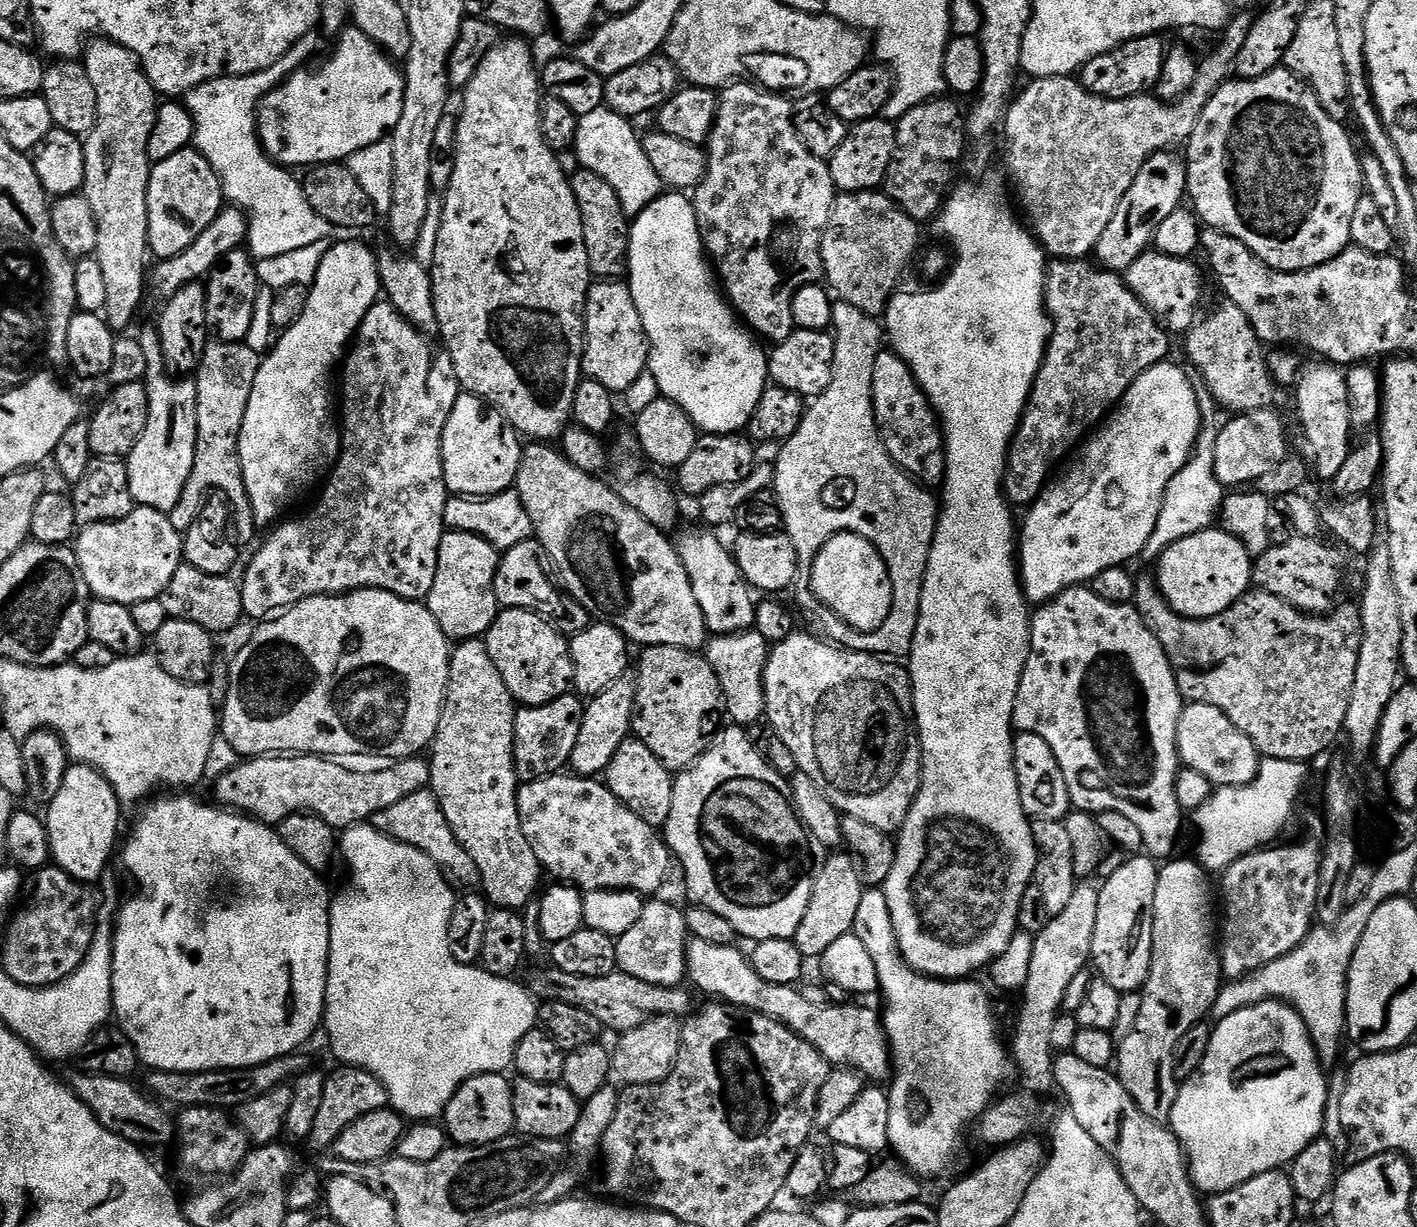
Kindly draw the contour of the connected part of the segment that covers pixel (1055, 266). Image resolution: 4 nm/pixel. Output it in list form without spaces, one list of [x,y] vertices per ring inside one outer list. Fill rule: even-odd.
[[[1053,259],[1051,263],[1047,265],[1046,275],[1044,277],[1044,307],[1048,309],[1048,315],[1052,317],[1052,337],[1048,339],[1048,348],[1044,352],[1044,361],[1038,370],[1036,380],[1032,384],[1032,393],[1028,399],[1024,417],[1020,419],[1020,425],[1016,431],[1016,436],[1012,440],[1012,445],[1008,448],[1008,469],[1004,472],[1004,497],[1008,500],[1009,505],[1012,506],[1017,506],[1016,504],[1024,504],[1023,506],[1035,504],[1036,499],[1040,497],[1041,492],[1044,491],[1046,485],[1049,483],[1050,477],[1057,471],[1056,463],[1058,463],[1064,455],[1067,457],[1069,453],[1071,453],[1073,449],[1075,449],[1077,445],[1079,445],[1081,441],[1083,441],[1085,437],[1115,409],[1120,399],[1128,395],[1130,386],[1141,374],[1153,368],[1154,365],[1165,363],[1165,361],[1169,359],[1168,339],[1170,339],[1170,336],[1164,325],[1156,319],[1155,314],[1132,293],[1123,275],[1101,270],[1095,263],[1089,262],[1087,259]]]

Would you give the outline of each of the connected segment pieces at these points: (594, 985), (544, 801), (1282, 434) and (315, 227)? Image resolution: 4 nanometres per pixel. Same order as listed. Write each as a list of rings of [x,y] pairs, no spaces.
[[[547,966],[540,968],[532,976],[530,991],[541,1001],[561,1000],[570,1002],[572,1006],[582,1006],[582,1010],[590,1010],[594,1018],[605,1028],[613,1028],[616,1034],[623,1034],[640,1028],[654,1016],[674,1016],[684,1018],[693,1011],[692,996],[687,987],[663,988],[650,982],[642,982],[642,978],[634,978],[622,971],[614,971],[602,978],[582,978],[578,974],[566,974],[561,968]]]
[[[557,774],[555,776],[547,776],[541,780],[529,780],[517,791],[518,798],[518,814],[520,815],[520,825],[526,834],[526,838],[530,842],[530,846],[534,850],[534,854],[538,858],[541,869],[545,873],[548,872],[557,881],[573,885],[584,892],[593,892],[599,888],[621,888],[622,890],[631,890],[638,892],[641,896],[648,898],[656,892],[664,884],[664,879],[668,876],[672,864],[674,868],[674,857],[661,833],[657,829],[650,827],[646,822],[642,822],[642,818],[638,818],[638,814],[634,814],[623,804],[611,790],[608,789],[607,783],[601,782],[596,778],[585,778],[575,774]]]
[[[1276,410],[1242,412],[1231,417],[1228,425],[1223,425],[1214,446],[1214,474],[1225,489],[1236,490],[1241,486],[1252,486],[1262,474],[1274,470],[1290,454],[1288,432],[1284,420]]]
[[[319,31],[307,32],[274,66],[249,76],[223,76],[207,80],[184,93],[182,103],[194,118],[195,151],[210,162],[220,180],[229,205],[241,208],[249,217],[247,245],[258,260],[280,256],[331,237],[333,227],[310,205],[303,183],[289,169],[269,160],[256,130],[260,100],[270,90],[301,71],[320,48]]]

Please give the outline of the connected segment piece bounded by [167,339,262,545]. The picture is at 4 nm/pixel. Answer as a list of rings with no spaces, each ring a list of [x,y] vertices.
[[[213,339],[206,346],[206,354],[202,354],[200,367],[194,373],[196,381],[194,470],[190,470],[190,478],[186,482],[186,490],[182,490],[182,498],[178,498],[178,506],[174,506],[174,510],[167,513],[174,530],[181,534],[187,532],[198,518],[209,495],[207,492],[211,488],[217,488],[218,491],[225,492],[220,494],[226,497],[230,505],[230,512],[234,517],[235,539],[244,545],[250,543],[256,536],[258,525],[254,518],[254,510],[250,506],[250,498],[246,494],[240,465],[240,431],[246,418],[246,406],[250,406],[250,390],[254,390],[254,378],[258,378],[261,363],[262,356],[255,353],[245,342],[231,344]]]

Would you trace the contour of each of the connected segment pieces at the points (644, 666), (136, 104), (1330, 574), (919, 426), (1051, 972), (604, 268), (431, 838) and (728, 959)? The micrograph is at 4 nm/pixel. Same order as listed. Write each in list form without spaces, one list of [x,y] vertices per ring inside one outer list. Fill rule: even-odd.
[[[648,646],[640,656],[640,669],[634,673],[636,682],[636,711],[632,713],[632,732],[641,740],[664,765],[673,770],[683,770],[692,765],[699,756],[712,747],[718,733],[725,727],[728,707],[724,691],[700,652],[687,652],[674,646]]]
[[[92,38],[87,41],[82,53],[82,63],[86,74],[90,74],[90,83],[94,85],[94,94],[98,94],[98,122],[94,130],[84,140],[86,150],[86,178],[82,194],[94,214],[98,242],[94,258],[102,266],[102,275],[106,281],[106,302],[102,315],[113,332],[124,334],[136,320],[140,312],[140,303],[146,292],[146,277],[150,272],[150,249],[148,247],[148,183],[152,177],[154,161],[148,156],[150,130],[154,130],[158,93],[156,87],[148,81],[148,75],[140,60],[133,52],[126,50],[118,42],[107,38]]]
[[[1295,534],[1289,535],[1289,537],[1289,540],[1284,540],[1281,544],[1273,543],[1264,554],[1254,560],[1252,565],[1253,585],[1261,592],[1269,592],[1285,600],[1287,604],[1293,604],[1302,612],[1327,613],[1337,603],[1338,597],[1336,595],[1339,594],[1340,587],[1344,584],[1345,553],[1335,543],[1332,543],[1333,545],[1327,544],[1322,540],[1323,538],[1300,537]]]
[[[881,350],[878,354],[874,362],[872,401],[880,437],[893,462],[913,480],[925,486],[939,485],[946,470],[944,429],[928,395],[914,378],[910,366],[897,352]]]
[[[1092,882],[1077,883],[1070,903],[1062,914],[1051,917],[1047,926],[1035,935],[1030,972],[1022,989],[1024,1001],[1020,1004],[1020,1017],[1016,1020],[1016,1037],[1010,1040],[1010,1056],[1020,1063],[1023,1087],[1033,1094],[1048,1094],[1053,1091],[1052,1061],[1054,1049],[1050,1042],[1057,1016],[1064,1008],[1066,990],[1077,974],[1089,967],[1094,946],[1094,926],[1098,923],[1099,887]]]
[[[580,168],[570,179],[574,198],[578,202],[578,210],[582,214],[586,254],[593,277],[623,277],[628,270],[630,218],[622,210],[622,202],[618,202],[618,194],[614,190],[614,186],[610,186],[610,182],[606,182],[606,178],[598,178],[598,174],[585,168]]]
[[[430,790],[415,792],[410,794],[410,798],[402,798],[402,802],[394,802],[394,806],[386,806],[386,810],[372,815],[370,823],[382,834],[425,852],[436,863],[437,868],[446,873],[449,881],[457,885],[477,883],[478,873],[474,858],[470,858],[462,842],[458,842],[454,830],[450,830],[450,822],[446,822],[446,814],[442,814],[442,806]]]
[[[693,939],[688,945],[687,979],[693,980],[702,991],[709,992],[712,995],[709,997],[783,1021],[792,1032],[813,1044],[827,1058],[829,1065],[853,1068],[872,1082],[889,1079],[893,1067],[892,1053],[877,1009],[875,1012],[872,1008],[859,1008],[856,1004],[840,1004],[844,1002],[826,1005],[806,1002],[799,987],[766,982],[766,978],[754,970],[751,959],[738,949],[731,944]]]

